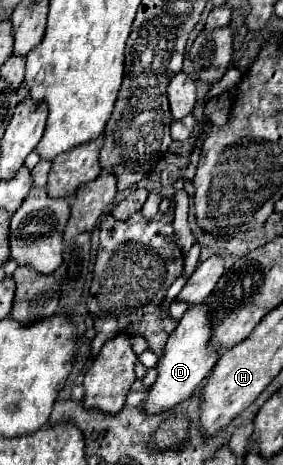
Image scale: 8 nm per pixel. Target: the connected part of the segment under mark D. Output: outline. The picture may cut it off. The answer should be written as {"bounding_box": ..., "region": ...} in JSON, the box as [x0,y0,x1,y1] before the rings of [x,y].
{"bounding_box":[144,303,220,413],"region":[[[204,303],[190,305],[184,317],[178,321],[178,327],[168,337],[164,355],[156,365],[158,379],[148,389],[148,395],[144,399],[144,409],[148,413],[168,413],[180,401],[188,399],[196,391],[196,387],[202,385],[202,381],[208,377],[216,361],[220,359],[220,351],[208,351],[210,337],[212,337],[212,319],[208,319],[208,307],[204,307]]]}

